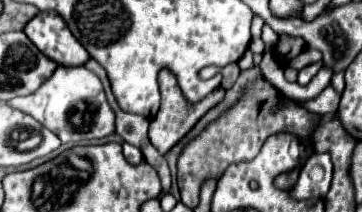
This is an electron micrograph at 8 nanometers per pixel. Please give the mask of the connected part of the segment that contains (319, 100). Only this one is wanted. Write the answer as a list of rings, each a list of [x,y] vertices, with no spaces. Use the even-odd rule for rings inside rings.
[[[328,85],[316,99],[312,99],[312,101],[308,101],[308,103],[302,103],[302,107],[306,107],[306,109],[312,111],[312,113],[318,113],[318,115],[334,113],[334,111],[338,109],[336,91],[332,89],[332,85]]]

